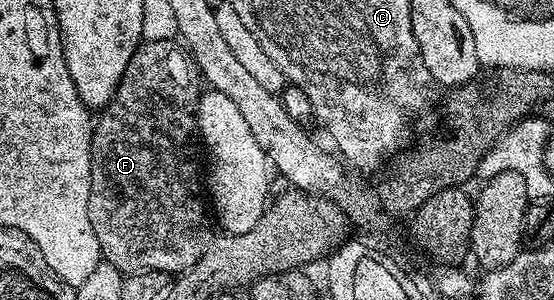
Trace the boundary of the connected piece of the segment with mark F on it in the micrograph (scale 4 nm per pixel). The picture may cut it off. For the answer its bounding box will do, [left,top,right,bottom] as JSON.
[89,41,212,276]

